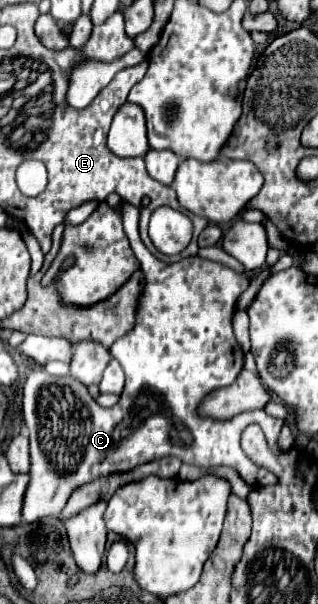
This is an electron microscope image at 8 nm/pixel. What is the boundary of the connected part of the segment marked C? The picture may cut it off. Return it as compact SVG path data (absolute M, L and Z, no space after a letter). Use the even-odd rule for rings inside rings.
M131 203L121 205L121 219L123 219L123 229L131 243L131 249L135 257L139 259L141 271L145 275L145 287L137 301L135 325L129 333L117 339L109 349L111 355L121 363L125 371L125 391L115 407L105 409L97 405L97 401L89 395L83 383L79 383L81 397L67 397L67 383L75 385L73 377L65 377L57 381L55 377L51 379L43 369L33 369L27 373L23 381L23 419L29 429L29 439L31 439L31 483L27 487L25 503L23 503L25 523L59 515L71 491L95 477L103 477L115 471L129 471L137 465L143 465L147 461L167 457L167 455L175 455L183 463L191 463L199 467L217 467L217 465L235 467L239 475L255 487L267 487L267 485L279 483L277 475L273 475L269 469L259 467L253 461L249 461L249 457L243 453L239 445L239 437L241 437L241 431L249 423L259 421L267 437L267 445L273 445L273 451L281 451L279 449L279 433L283 427L281 419L269 417L265 411L241 413L233 417L231 421L201 419L197 415L199 401L209 391L231 385L243 369L243 351L233 337L231 315L235 309L235 301L247 289L249 279L221 263L205 261L197 255L185 257L177 263L163 263L139 239L139 227L137 227L139 211ZM79 409L87 409L87 417L79 417Z

